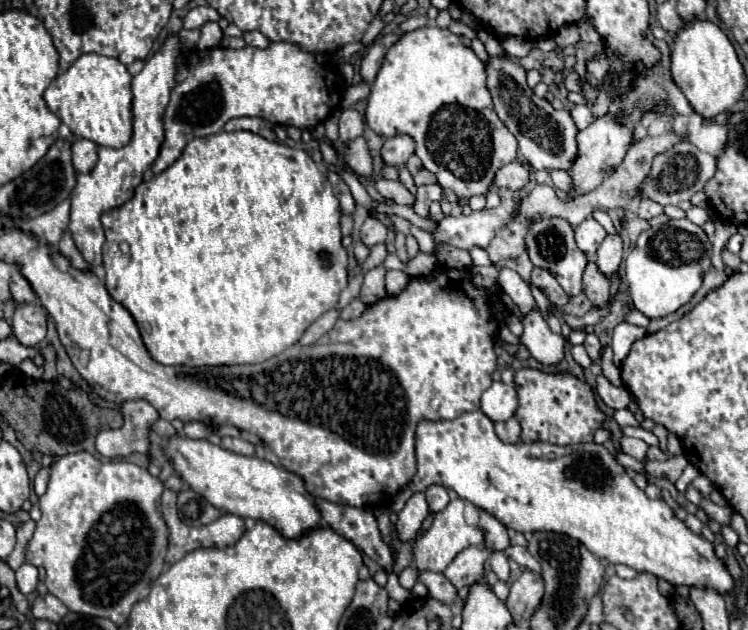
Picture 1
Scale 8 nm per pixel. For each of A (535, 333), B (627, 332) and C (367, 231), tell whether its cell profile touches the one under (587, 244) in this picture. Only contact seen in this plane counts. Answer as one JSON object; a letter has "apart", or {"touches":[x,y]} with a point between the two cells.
{"A":"apart","B":"apart","C":"apart"}

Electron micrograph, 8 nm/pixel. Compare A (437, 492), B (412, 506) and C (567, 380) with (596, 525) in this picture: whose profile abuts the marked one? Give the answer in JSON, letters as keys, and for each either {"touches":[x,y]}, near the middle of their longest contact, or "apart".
{"A":{"touches":[439,485]},"B":{"touches":[409,498]},"C":{"touches":[556,443]}}

